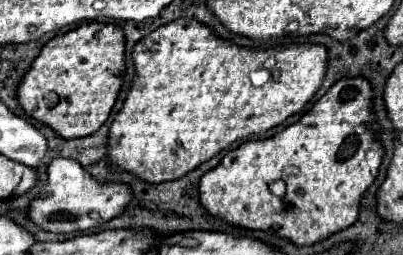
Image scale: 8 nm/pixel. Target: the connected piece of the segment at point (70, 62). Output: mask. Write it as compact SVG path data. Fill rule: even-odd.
M85 23L45 43L23 77L17 97L27 115L49 125L63 139L95 133L109 117L125 75L125 33L115 23Z

